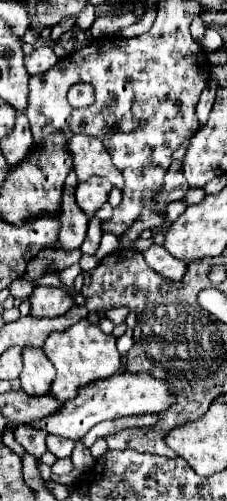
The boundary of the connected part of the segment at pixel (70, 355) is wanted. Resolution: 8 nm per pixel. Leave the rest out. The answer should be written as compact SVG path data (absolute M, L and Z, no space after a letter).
M85 318L79 320L77 324L73 324L65 332L53 332L47 338L47 342L43 344L43 352L47 354L47 358L51 360L51 364L57 370L57 378L53 380L51 394L53 394L53 398L57 398L61 402L75 398L75 394L81 386L87 386L95 380L109 378L121 370L121 354L115 348L115 338L105 336L99 330L99 326L89 324Z

